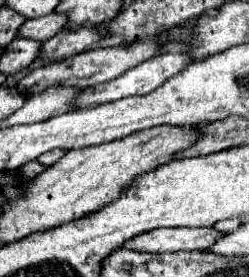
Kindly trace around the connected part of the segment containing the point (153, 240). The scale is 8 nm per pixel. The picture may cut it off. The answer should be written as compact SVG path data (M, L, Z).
M156 228L144 232L122 244L124 250L134 252L182 252L182 250L206 250L222 234L214 228Z

